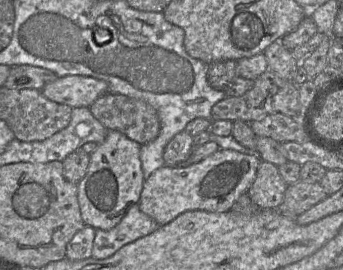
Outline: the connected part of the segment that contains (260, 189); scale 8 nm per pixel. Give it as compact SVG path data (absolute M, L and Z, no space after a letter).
M261 161L255 180L247 193L260 208L277 210L283 202L287 187L278 167Z

